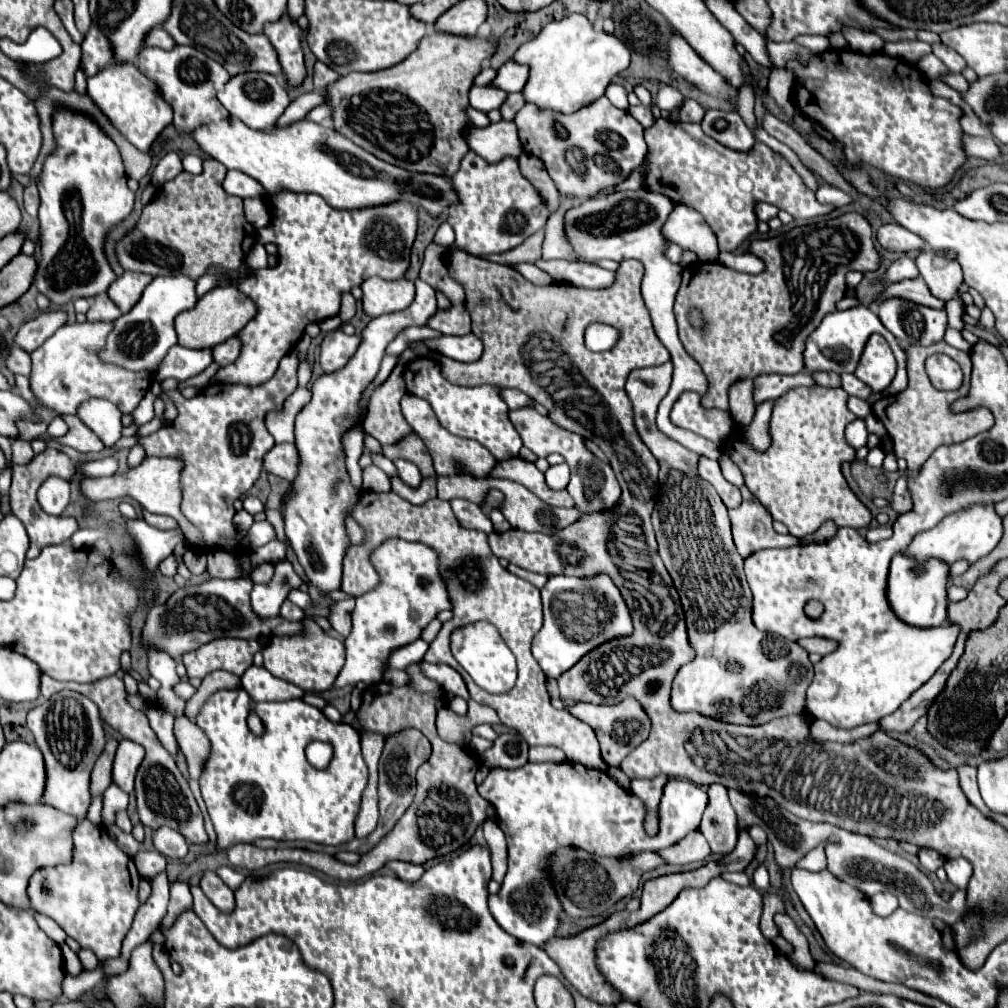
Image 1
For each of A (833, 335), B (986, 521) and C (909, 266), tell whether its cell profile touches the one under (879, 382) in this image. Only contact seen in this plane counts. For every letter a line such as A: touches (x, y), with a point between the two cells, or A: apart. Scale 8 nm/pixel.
A: touches (892, 352)
B: apart
C: apart

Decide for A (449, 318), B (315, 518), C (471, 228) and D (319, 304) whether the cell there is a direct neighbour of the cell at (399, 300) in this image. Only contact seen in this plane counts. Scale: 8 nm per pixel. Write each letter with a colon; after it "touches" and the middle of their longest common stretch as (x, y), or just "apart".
A: apart
B: touches (402, 308)
C: apart
D: touches (382, 278)

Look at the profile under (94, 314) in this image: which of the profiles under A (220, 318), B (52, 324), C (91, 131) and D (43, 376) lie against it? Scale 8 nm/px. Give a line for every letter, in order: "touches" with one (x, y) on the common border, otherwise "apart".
A: apart
B: apart
C: touches (98, 294)
D: touches (98, 321)

